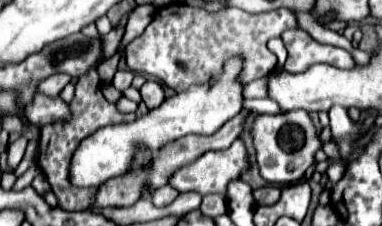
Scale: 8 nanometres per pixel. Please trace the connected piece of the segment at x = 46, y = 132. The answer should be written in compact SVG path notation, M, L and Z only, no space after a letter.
M91 70L85 76L79 76L75 82L75 96L69 102L69 122L53 122L51 126L41 128L39 136L39 156L37 156L37 166L45 174L45 178L51 184L51 190L57 196L57 204L63 210L85 210L89 202L93 202L93 194L97 190L77 190L77 186L69 186L69 162L73 156L73 150L77 150L79 142L87 138L89 134L95 134L99 128L109 126L109 124L121 124L121 122L133 122L137 114L121 114L115 104L105 100L101 94L101 78L97 70Z

